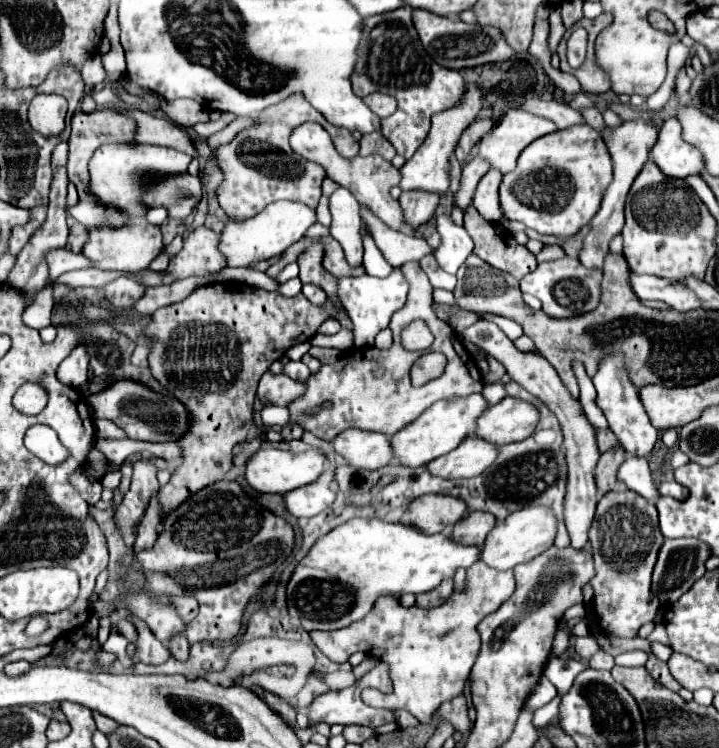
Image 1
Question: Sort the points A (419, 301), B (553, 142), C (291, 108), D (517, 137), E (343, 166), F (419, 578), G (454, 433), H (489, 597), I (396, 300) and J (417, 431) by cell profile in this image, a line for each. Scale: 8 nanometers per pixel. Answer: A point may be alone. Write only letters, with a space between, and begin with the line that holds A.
A
B
C
D
E
F
G J
H
I

